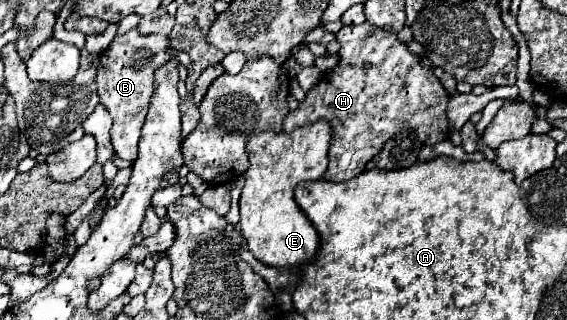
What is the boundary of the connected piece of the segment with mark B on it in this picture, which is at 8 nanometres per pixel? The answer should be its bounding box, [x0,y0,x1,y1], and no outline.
[95,29,171,161]

